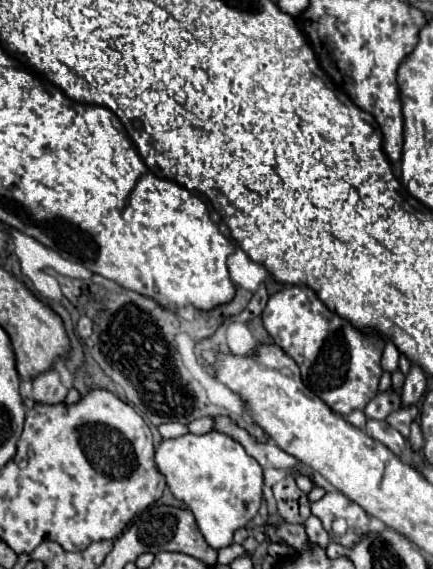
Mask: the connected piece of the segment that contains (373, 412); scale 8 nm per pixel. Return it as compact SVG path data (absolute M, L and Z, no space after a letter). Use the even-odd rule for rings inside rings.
M389 388L387 392L379 392L365 408L367 418L375 418L375 420L385 420L391 412L397 412L403 408L401 402L401 390Z

